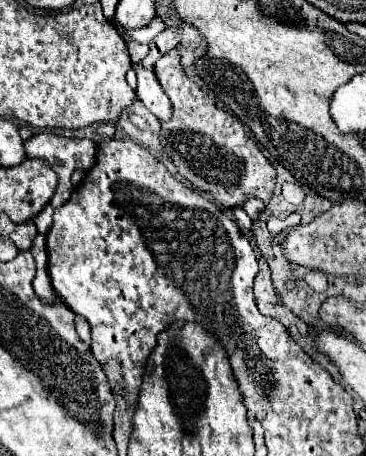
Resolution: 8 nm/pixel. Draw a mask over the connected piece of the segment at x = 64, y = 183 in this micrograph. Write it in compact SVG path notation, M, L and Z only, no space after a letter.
M54 133L32 135L24 143L24 149L28 157L44 159L56 171L58 187L50 199L54 209L62 207L62 203L66 203L66 199L72 195L70 175L74 169L88 171L94 165L94 155L97 153L97 145L90 139L66 139Z

